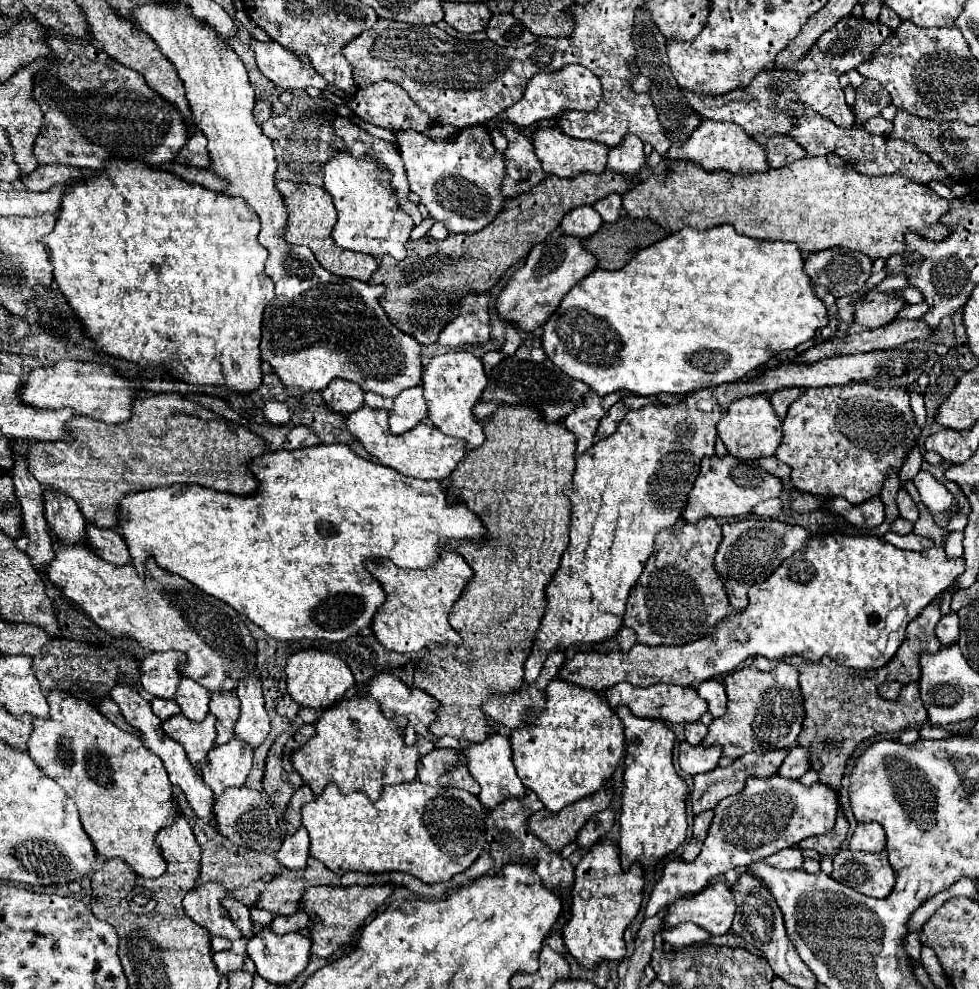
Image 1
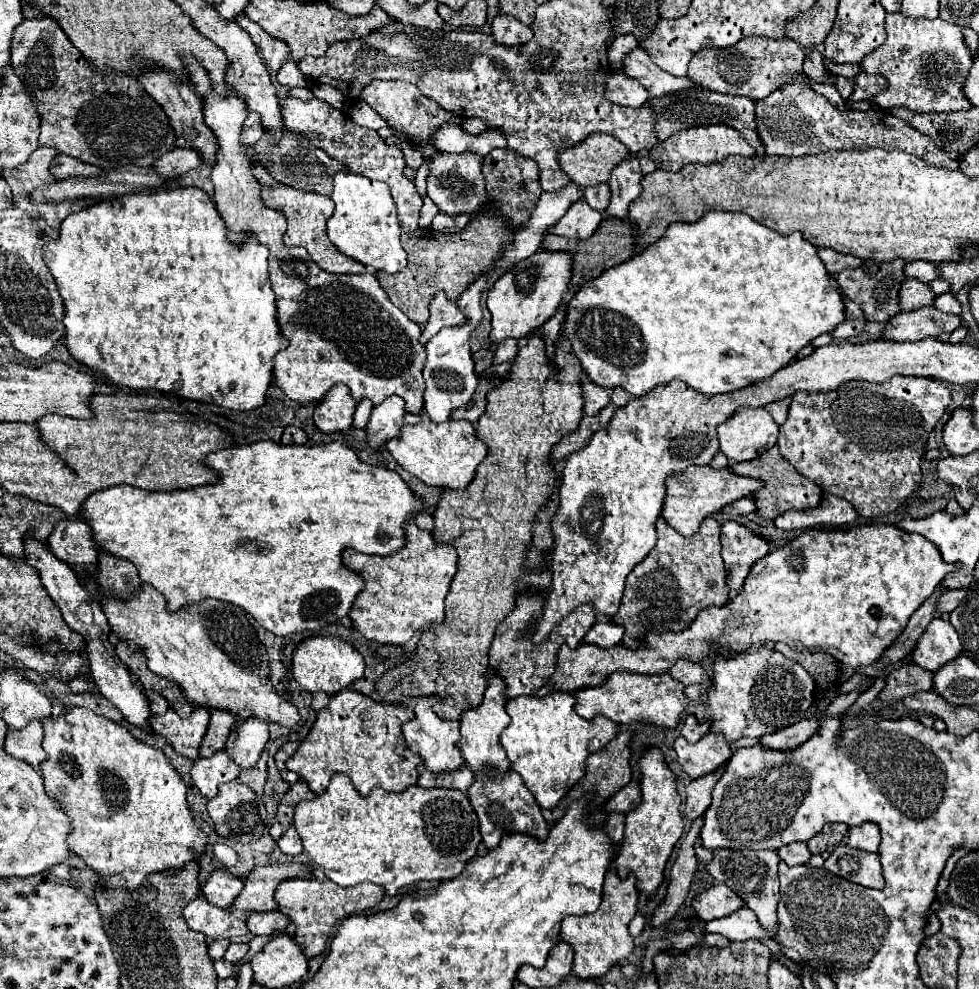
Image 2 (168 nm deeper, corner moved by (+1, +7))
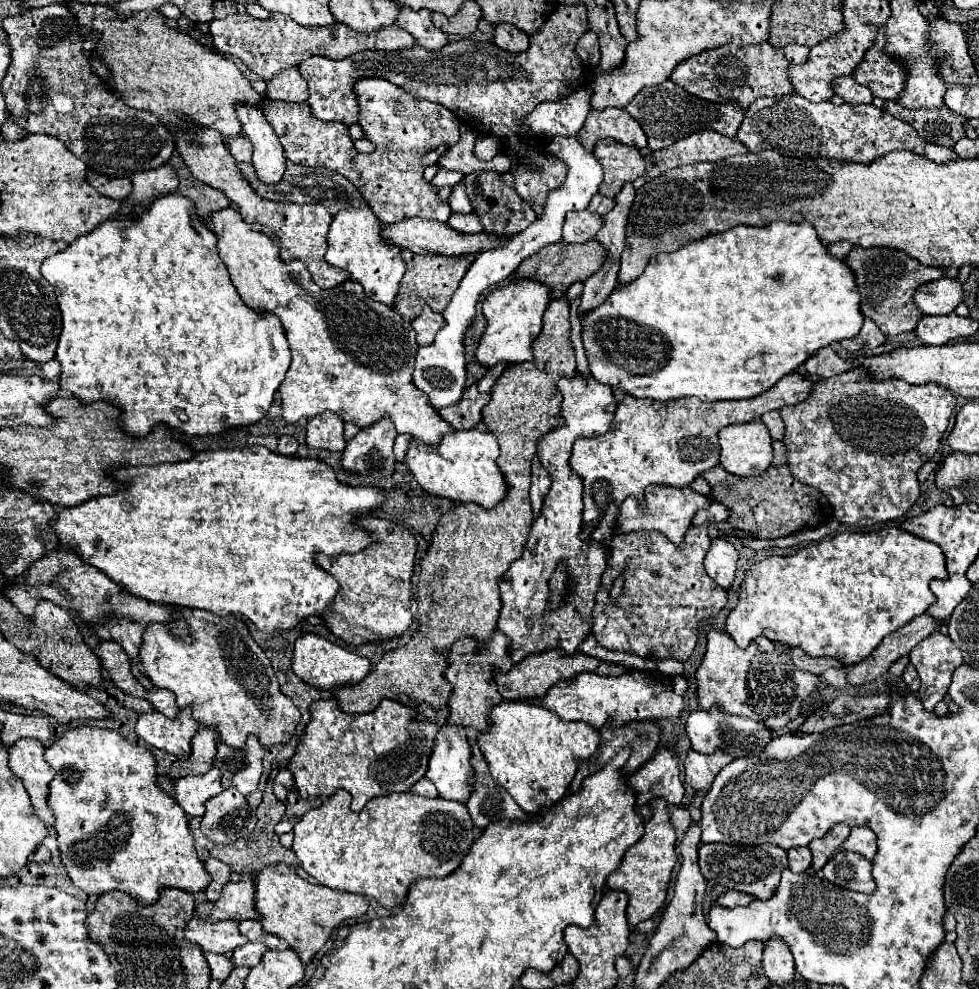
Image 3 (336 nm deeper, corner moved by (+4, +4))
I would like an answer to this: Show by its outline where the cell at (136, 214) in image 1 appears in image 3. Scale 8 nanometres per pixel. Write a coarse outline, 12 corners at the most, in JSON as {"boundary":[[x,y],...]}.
{"boundary":[[180,193],[46,257],[62,389],[144,437],[288,371]]}

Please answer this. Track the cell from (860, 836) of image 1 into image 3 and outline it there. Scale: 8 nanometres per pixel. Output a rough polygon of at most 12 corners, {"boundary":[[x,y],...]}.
{"boundary":[[866,825],[852,827],[846,851],[874,859],[876,835]]}

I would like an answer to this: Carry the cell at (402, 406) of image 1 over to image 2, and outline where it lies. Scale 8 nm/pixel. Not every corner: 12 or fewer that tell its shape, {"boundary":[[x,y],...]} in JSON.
{"boundary":[[405,402],[377,404],[367,422],[367,444],[383,448],[403,426]]}

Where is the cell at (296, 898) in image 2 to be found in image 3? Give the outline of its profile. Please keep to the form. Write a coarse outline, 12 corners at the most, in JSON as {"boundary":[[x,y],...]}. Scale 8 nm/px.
{"boundary":[[284,863],[254,877],[256,911],[304,965],[362,895],[312,885]]}

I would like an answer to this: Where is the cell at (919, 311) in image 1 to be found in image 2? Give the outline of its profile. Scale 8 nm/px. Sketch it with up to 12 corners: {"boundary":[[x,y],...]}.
{"boundary":[[941,294],[935,308],[961,314],[961,304],[953,294]]}

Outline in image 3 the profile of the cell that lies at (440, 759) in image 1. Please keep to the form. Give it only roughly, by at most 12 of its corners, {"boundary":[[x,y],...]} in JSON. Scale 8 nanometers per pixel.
{"boundary":[[426,777],[420,779],[412,793],[422,797],[438,797],[434,783]]}

